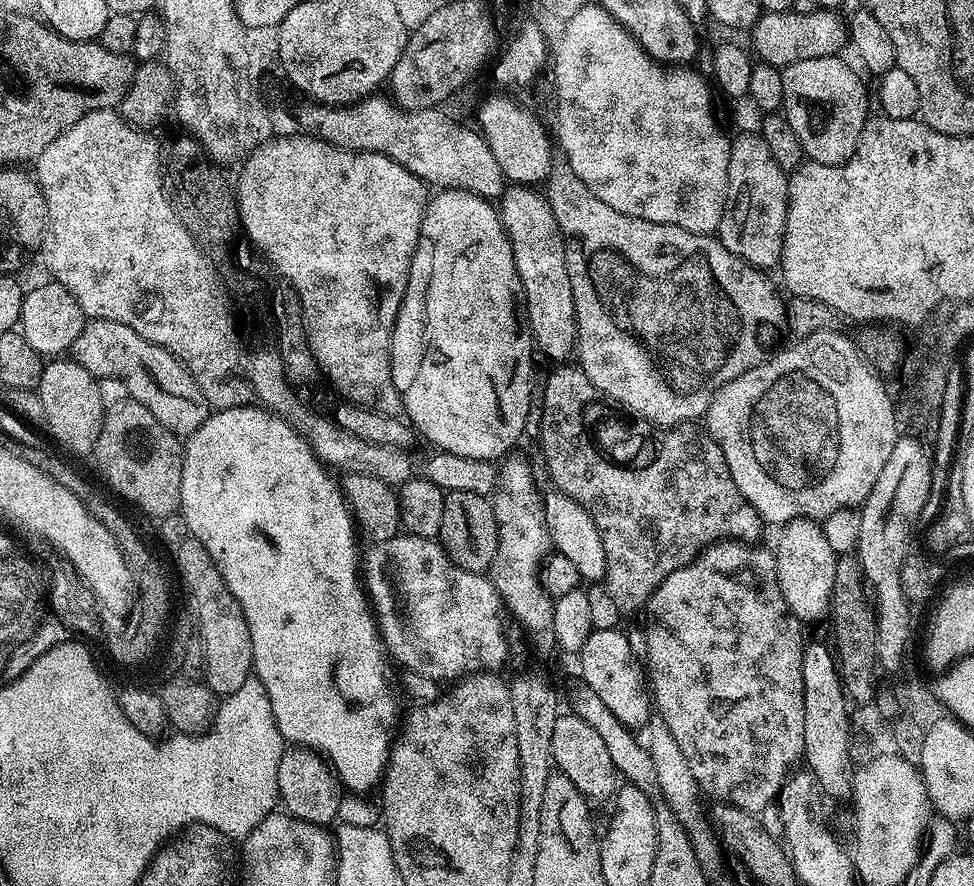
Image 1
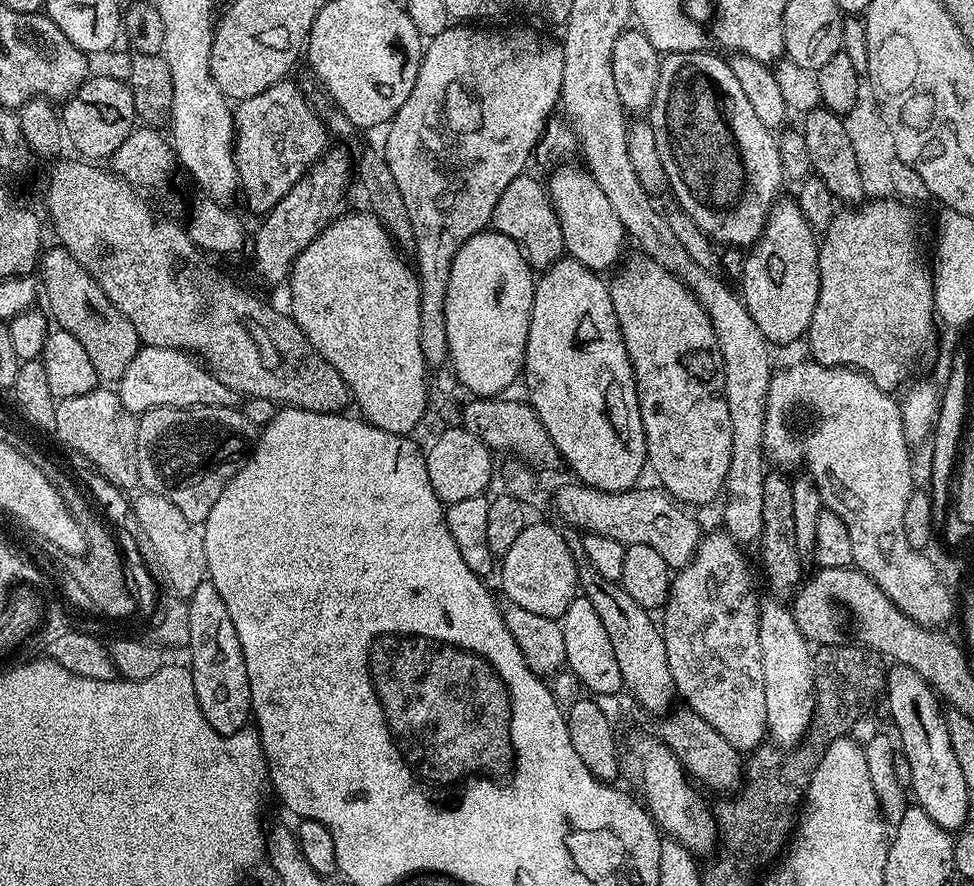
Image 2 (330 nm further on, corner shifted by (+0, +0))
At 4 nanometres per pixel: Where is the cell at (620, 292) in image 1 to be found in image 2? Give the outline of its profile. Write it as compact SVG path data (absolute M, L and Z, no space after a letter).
M636 254L633 260L623 261L620 273L617 274L613 280L610 280L608 284L608 293L610 294L610 302L614 306L614 314L618 320L618 326L620 327L620 333L622 334L622 342L626 346L626 354L630 358L630 366L632 367L633 380L636 383L636 393L638 394L638 402L640 403L640 417L644 423L644 433L646 434L646 450L648 451L648 463L647 467L650 472L653 472L660 481L658 481L659 487L663 491L667 492L673 500L679 502L684 506L692 506L688 504L708 504L716 495L719 497L724 492L724 483L728 477L728 471L730 470L730 446L732 445L732 431L730 430L730 410L726 406L726 398L724 397L724 363L722 362L722 354L718 350L718 338L714 338L714 326L710 326L710 318L706 318L706 310L702 310L702 306L694 298L694 294L683 284L678 278L674 278L674 274L670 274L670 270L666 270L662 266L658 266L658 262L654 262L649 256L643 254Z

